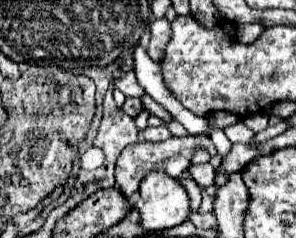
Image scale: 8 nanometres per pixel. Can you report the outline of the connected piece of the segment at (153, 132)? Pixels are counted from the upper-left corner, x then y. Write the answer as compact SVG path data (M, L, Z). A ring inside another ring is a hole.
M164 123L158 125L158 127L146 127L146 129L142 131L142 135L144 135L146 141L164 141L164 139L172 137L170 131L168 131L168 127L166 127Z

